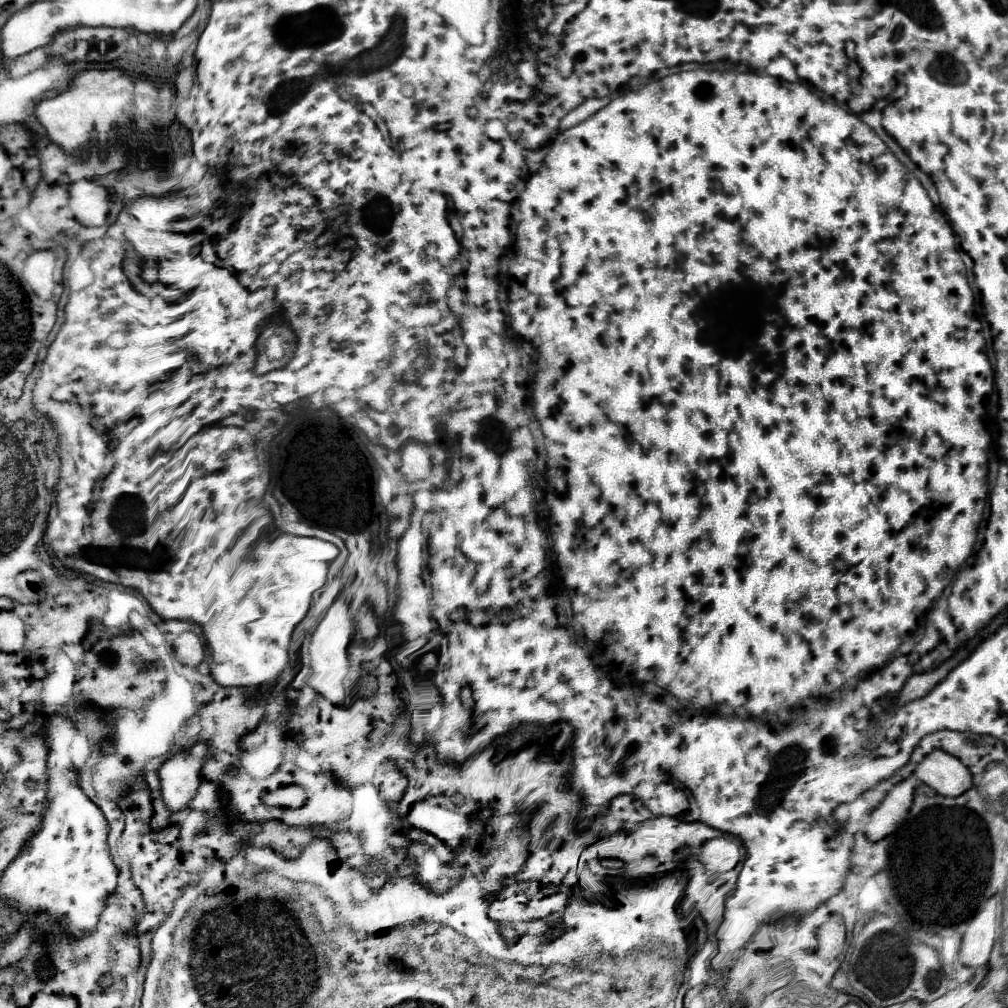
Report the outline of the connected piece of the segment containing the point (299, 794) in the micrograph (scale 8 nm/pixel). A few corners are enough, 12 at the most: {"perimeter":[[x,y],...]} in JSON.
{"perimeter":[[298,783],[262,795],[268,807],[300,809],[308,793]]}

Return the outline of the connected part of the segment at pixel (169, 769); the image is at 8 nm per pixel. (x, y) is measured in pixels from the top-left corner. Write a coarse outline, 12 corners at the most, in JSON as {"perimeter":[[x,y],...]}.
{"perimeter":[[196,743],[158,769],[164,803],[184,809],[196,795],[208,747]]}

